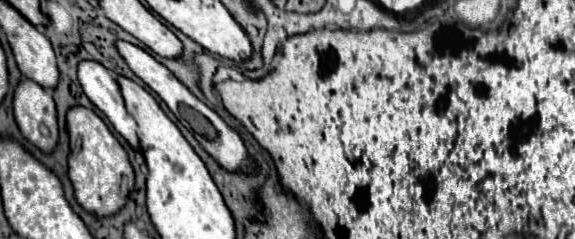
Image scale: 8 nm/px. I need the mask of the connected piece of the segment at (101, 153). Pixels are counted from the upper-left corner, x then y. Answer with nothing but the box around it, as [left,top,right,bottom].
[67,106,131,216]

